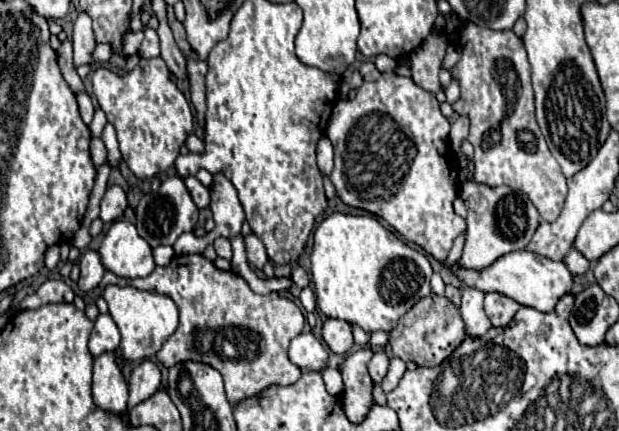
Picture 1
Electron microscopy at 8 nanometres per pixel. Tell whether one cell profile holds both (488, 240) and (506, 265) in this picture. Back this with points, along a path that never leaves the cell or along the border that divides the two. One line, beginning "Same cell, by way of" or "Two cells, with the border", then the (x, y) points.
Two cells, with the border (459, 261), (461, 266), (465, 268), (482, 270), (493, 264), (497, 258), (509, 252), (526, 249)

